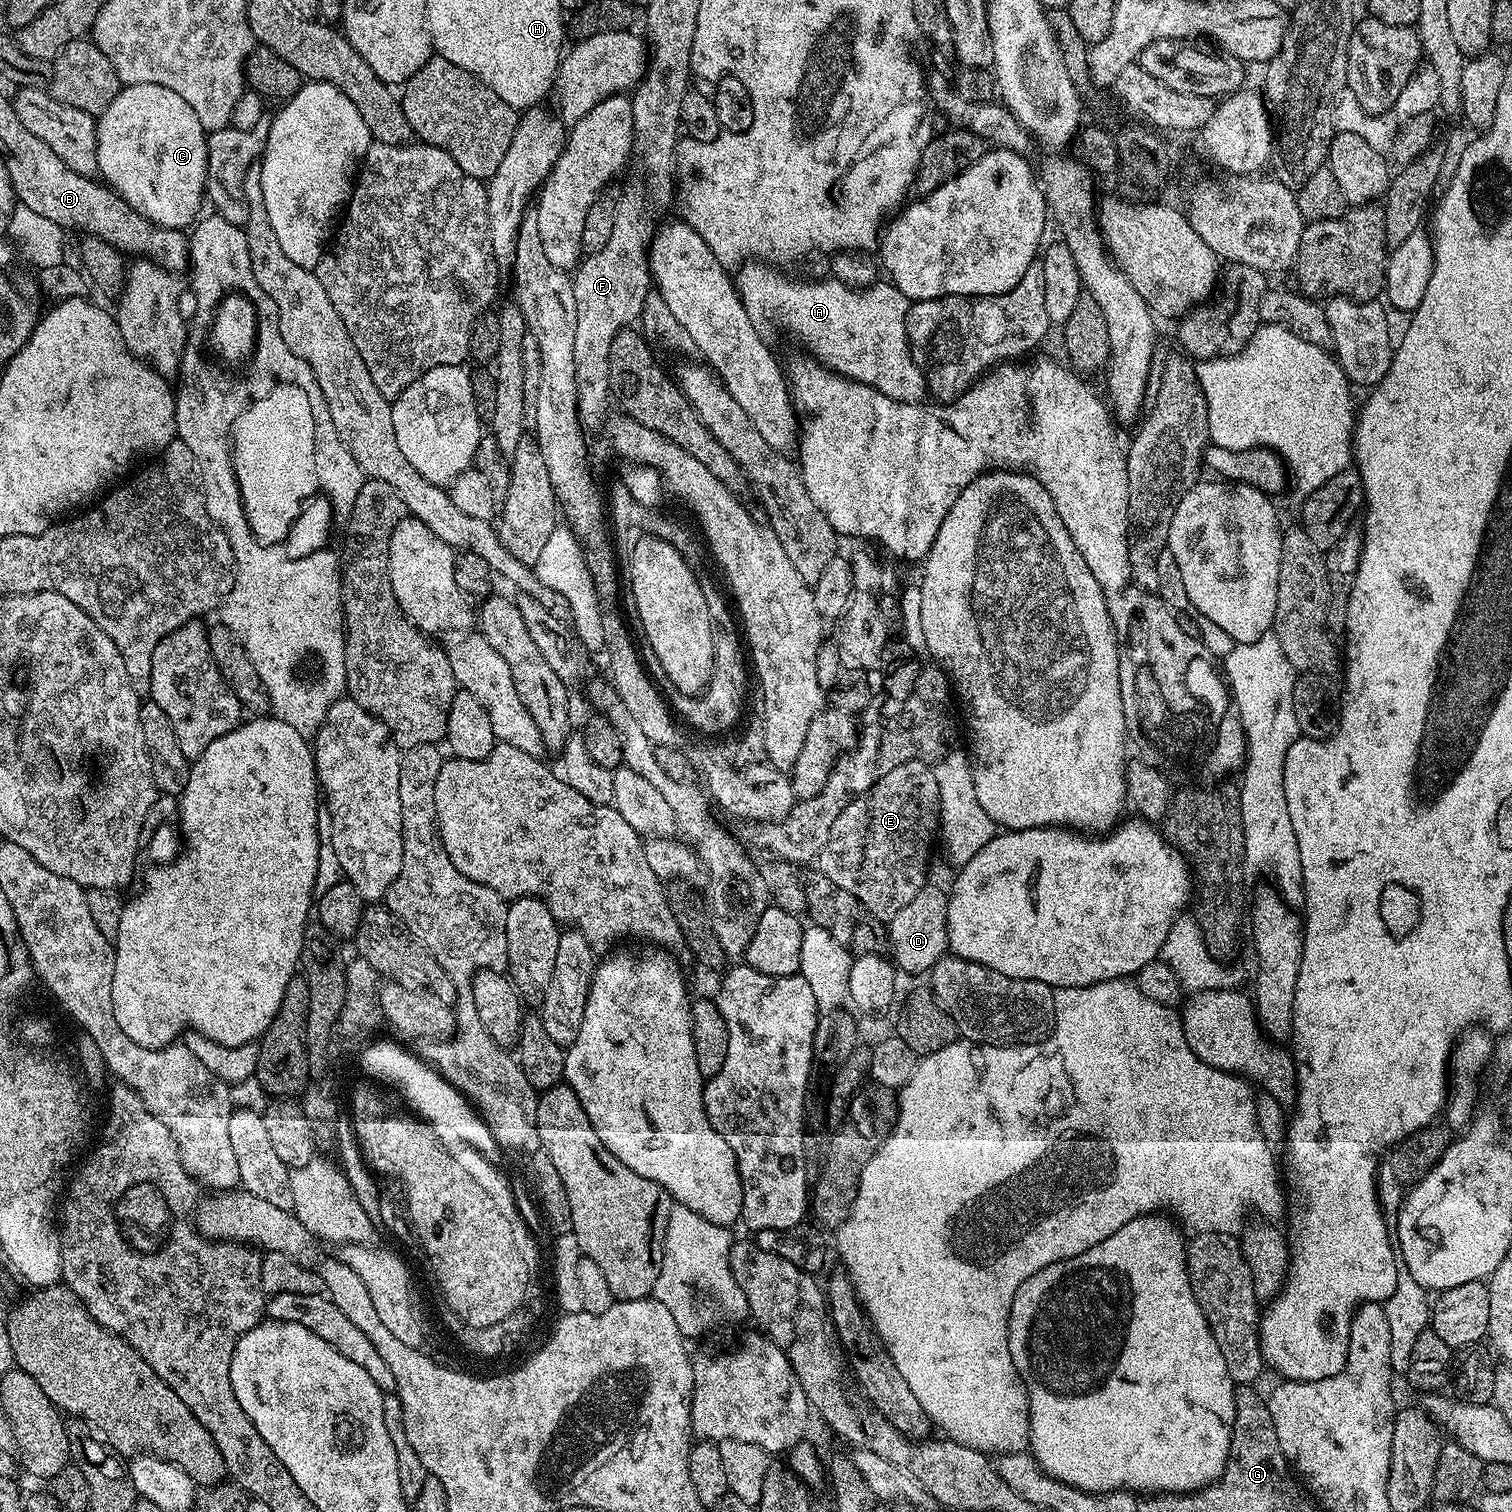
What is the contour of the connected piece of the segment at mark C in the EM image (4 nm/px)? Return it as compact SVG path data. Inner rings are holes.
M129 84L121 87L120 92L106 107L95 117L96 122L96 167L103 183L129 203L134 210L138 210L140 216L145 216L150 222L161 224L163 228L187 229L197 219L196 211L206 200L206 185L208 183L208 138L202 122L194 115L194 110L180 95L174 94L174 90L166 90L161 84Z

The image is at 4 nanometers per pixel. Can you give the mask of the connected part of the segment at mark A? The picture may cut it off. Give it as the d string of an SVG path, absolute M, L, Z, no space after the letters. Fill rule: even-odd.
M743 261L734 274L736 292L749 315L750 326L772 340L778 327L794 334L804 347L808 336L836 336L836 332L868 332L868 324L900 324L906 328L912 302L891 281L878 280L866 288L852 288L835 278L798 280L778 272L765 261Z

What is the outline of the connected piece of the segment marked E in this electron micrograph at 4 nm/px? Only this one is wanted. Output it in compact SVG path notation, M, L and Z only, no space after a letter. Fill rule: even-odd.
M911 760L894 766L886 774L882 774L870 786L870 790L855 796L834 818L834 826L830 826L830 838L818 857L819 871L834 886L842 886L870 910L870 914L881 922L887 922L922 890L928 876L928 851L932 848L940 826L940 795L938 794L938 778L934 778L932 764L922 760Z

